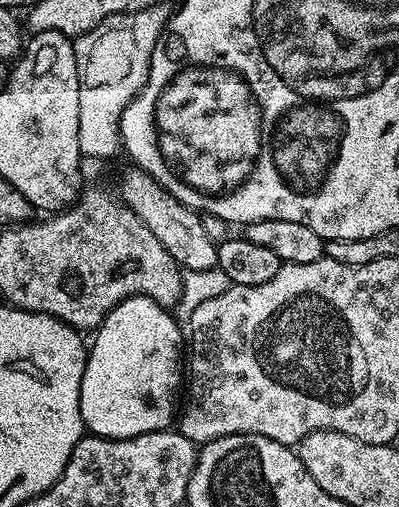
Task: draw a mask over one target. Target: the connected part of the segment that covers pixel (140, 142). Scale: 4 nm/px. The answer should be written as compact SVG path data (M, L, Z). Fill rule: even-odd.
M154 55L151 57L151 61L149 62L149 72L145 78L145 84L142 85L141 91L138 92L134 99L126 106L126 109L129 111L129 139L120 139L120 146L123 148L126 156L137 155L136 166L156 181L156 183L158 183L166 193L173 196L178 203L197 203L197 213L213 215L214 220L220 221L221 218L225 216L225 213L229 213L229 211L237 211L237 205L235 205L235 207L229 205L229 201L233 199L233 197L229 197L231 193L227 193L225 197L219 197L219 199L213 199L213 201L211 201L211 199L205 199L205 197L193 193L193 191L187 189L187 187L179 187L177 181L175 181L167 171L163 171L163 163L161 163L159 153L157 153L157 147L155 147L153 125L151 125L153 103L155 103L155 97L157 97L161 85L163 85L165 79L169 77L169 73L173 73L173 69L175 69L175 67L169 63L169 59L157 59Z

